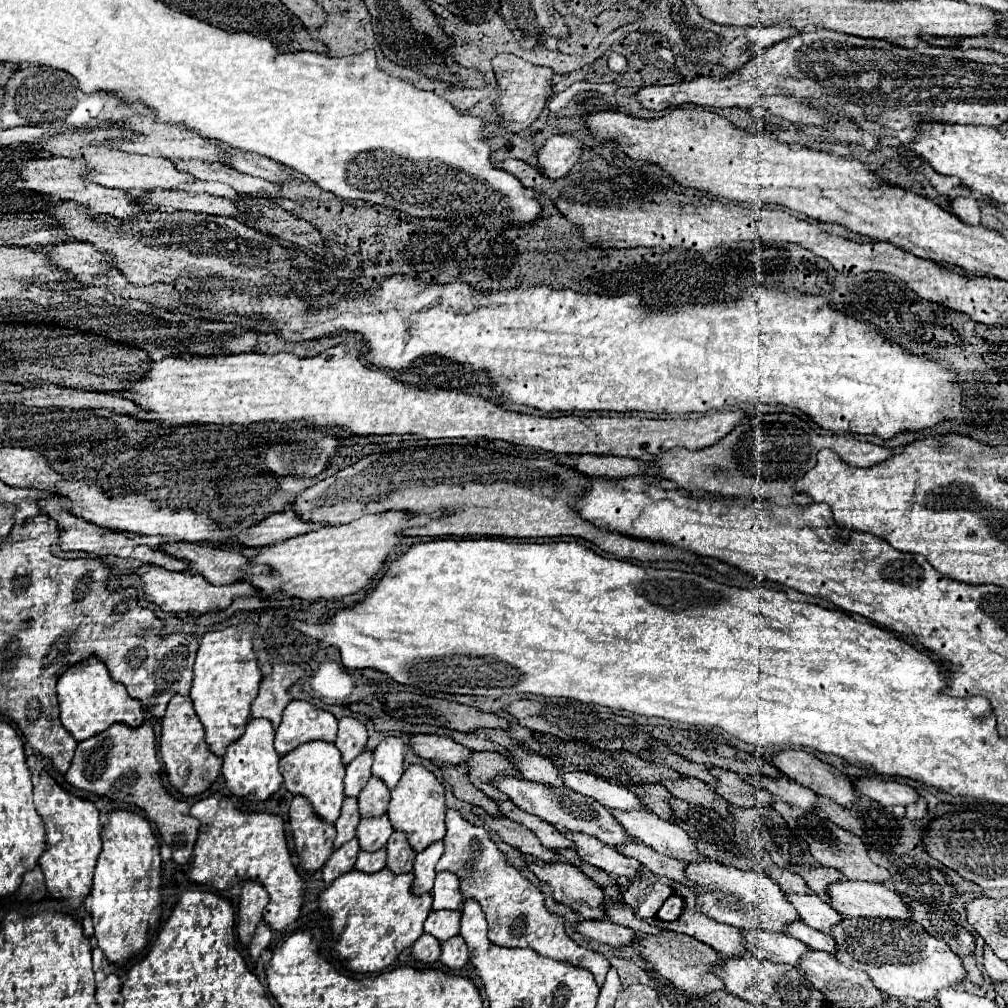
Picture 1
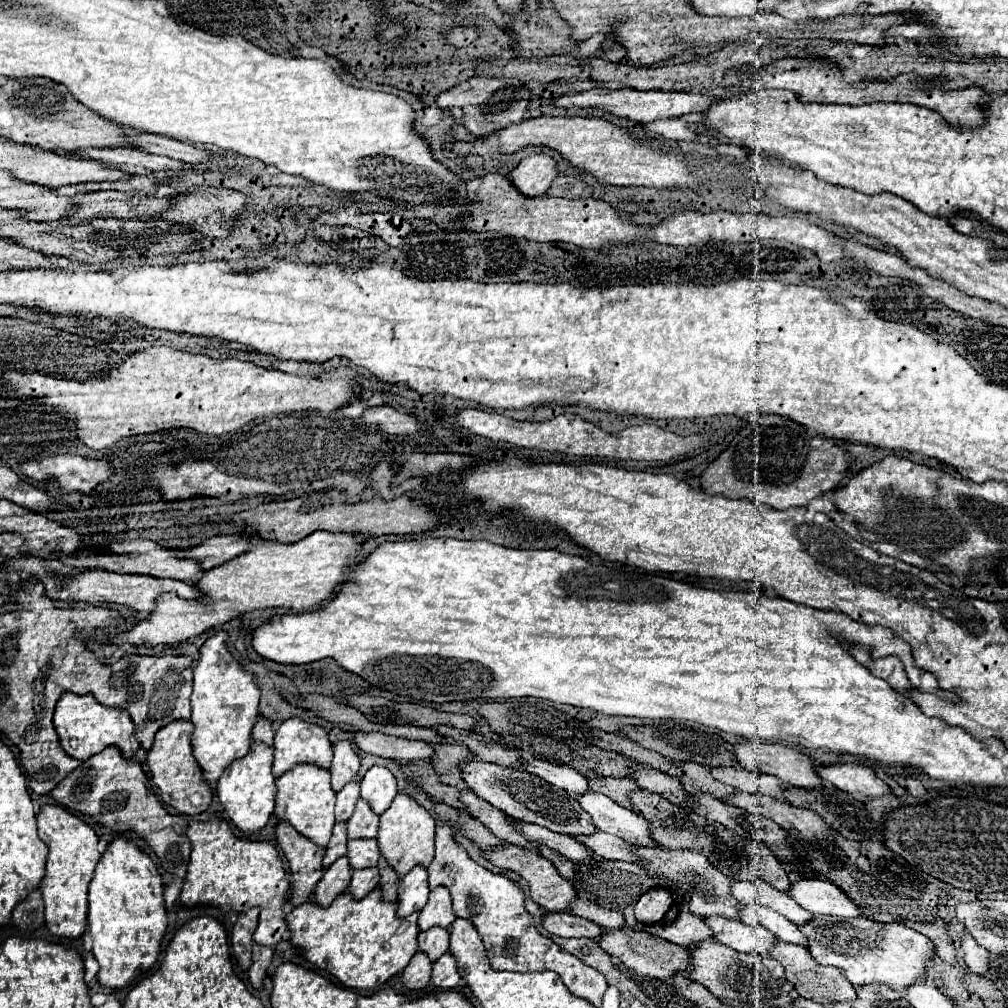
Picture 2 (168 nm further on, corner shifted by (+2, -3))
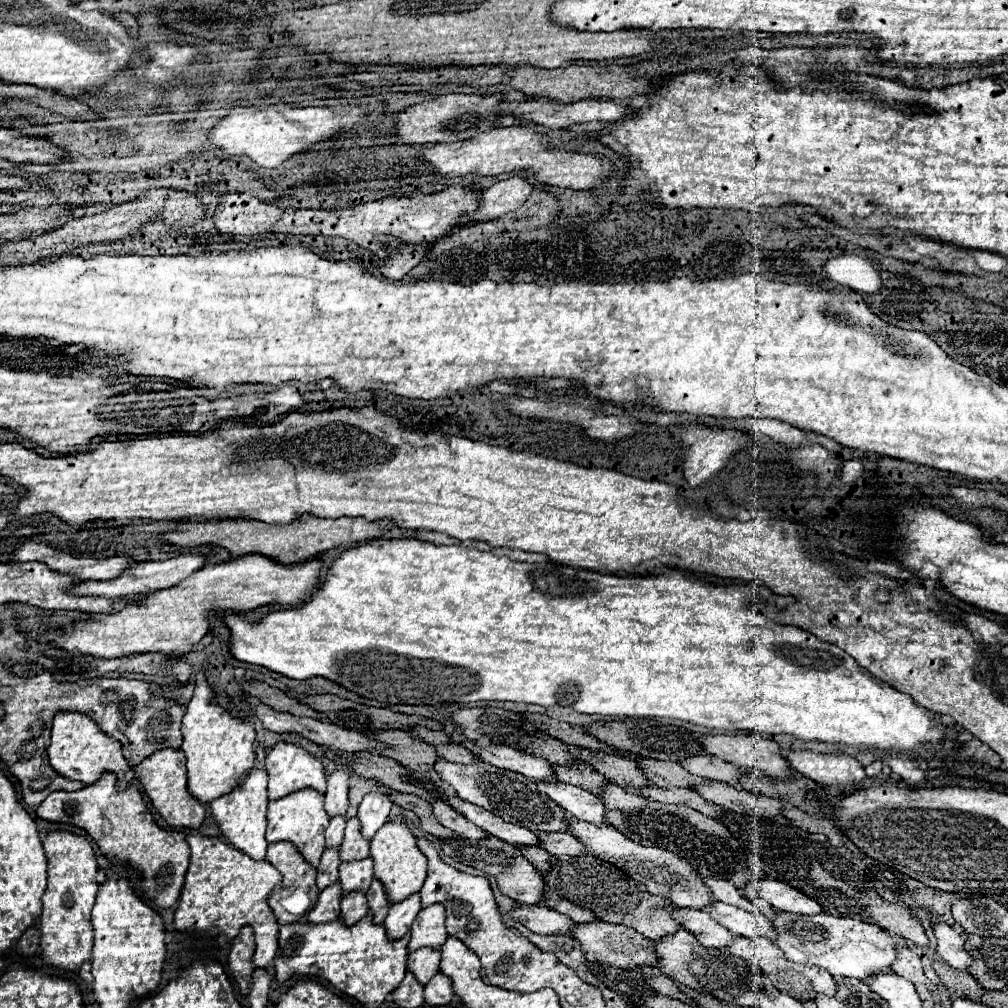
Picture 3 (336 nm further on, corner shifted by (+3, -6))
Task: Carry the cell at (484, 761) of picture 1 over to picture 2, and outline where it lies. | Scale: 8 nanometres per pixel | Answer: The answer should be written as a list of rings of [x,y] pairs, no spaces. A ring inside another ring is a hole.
[[[437,743],[437,745],[433,745],[433,749],[435,749],[433,765],[435,765],[435,771],[437,771],[439,779],[447,785],[457,787],[459,791],[471,791],[469,785],[461,777],[461,767],[459,765],[475,759],[475,755],[461,743],[451,743],[451,745]]]

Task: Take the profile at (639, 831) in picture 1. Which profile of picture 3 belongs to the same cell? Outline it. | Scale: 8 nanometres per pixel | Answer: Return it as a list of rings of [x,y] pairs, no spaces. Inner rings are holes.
[[[544,780],[536,782],[538,790],[546,794],[550,800],[554,800],[560,808],[564,808],[570,816],[578,820],[588,820],[594,824],[604,824],[604,804],[600,804],[600,798],[586,792],[584,788],[564,784],[558,780]]]

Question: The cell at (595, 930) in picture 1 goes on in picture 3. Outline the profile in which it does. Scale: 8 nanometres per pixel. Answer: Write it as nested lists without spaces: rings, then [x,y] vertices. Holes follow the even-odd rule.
[[[544,904],[516,906],[508,914],[534,934],[568,934],[574,926],[574,922],[568,916],[562,916],[546,908]]]

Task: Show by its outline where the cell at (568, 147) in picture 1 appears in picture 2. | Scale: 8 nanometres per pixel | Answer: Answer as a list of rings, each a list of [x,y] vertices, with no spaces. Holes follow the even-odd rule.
[[[533,153],[533,155],[525,157],[509,173],[509,179],[523,195],[537,197],[549,189],[549,185],[557,177],[557,173],[559,173],[559,165],[551,155]]]

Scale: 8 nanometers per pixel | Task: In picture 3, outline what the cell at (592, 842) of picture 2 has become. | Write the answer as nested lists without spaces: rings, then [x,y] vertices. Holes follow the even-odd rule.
[[[540,832],[536,836],[540,840],[540,848],[544,848],[548,854],[554,854],[554,856],[584,854],[584,844],[574,840],[574,836],[570,836],[570,832],[552,832],[552,834]]]

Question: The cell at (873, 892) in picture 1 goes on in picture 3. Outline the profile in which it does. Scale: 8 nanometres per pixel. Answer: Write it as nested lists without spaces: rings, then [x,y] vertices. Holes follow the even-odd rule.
[[[758,878],[758,880],[750,882],[742,890],[742,894],[750,900],[764,900],[774,910],[780,910],[780,912],[794,912],[794,914],[822,912],[822,906],[816,900],[810,900],[800,890],[796,890],[784,882],[776,882],[776,880]]]

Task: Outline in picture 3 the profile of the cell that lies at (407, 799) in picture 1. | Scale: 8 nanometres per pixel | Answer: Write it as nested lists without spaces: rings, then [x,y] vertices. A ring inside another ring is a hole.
[[[404,820],[386,822],[370,842],[370,858],[374,860],[374,876],[382,882],[390,904],[406,900],[408,896],[420,892],[426,880],[426,856],[416,848],[416,838]]]

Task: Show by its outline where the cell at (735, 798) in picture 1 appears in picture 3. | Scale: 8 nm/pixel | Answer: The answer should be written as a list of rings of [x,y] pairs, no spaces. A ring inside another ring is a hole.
[[[636,758],[636,766],[646,774],[648,782],[660,788],[680,788],[680,786],[696,786],[704,780],[684,770],[678,762],[664,762],[652,758]]]

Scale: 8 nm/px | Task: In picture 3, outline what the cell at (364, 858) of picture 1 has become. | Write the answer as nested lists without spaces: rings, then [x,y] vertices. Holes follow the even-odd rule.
[[[354,892],[354,894],[348,894],[342,898],[342,904],[340,904],[340,920],[346,924],[346,926],[354,926],[360,918],[364,918],[368,914],[368,904],[366,904],[366,896],[360,894],[360,892]]]

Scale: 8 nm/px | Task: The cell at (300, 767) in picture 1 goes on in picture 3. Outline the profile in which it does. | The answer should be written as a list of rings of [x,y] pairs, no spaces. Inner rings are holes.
[[[300,790],[292,792],[280,800],[274,800],[268,804],[268,832],[266,840],[272,842],[292,842],[298,852],[304,856],[308,864],[314,868],[320,862],[320,856],[324,852],[324,830],[328,828],[328,814],[324,810],[324,796],[312,792],[312,790]]]

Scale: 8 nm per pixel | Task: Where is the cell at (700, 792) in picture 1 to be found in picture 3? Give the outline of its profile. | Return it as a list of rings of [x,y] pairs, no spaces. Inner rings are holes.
[[[568,746],[572,758],[578,758],[586,764],[590,764],[596,772],[606,776],[606,780],[622,786],[628,792],[640,794],[640,788],[644,788],[648,782],[644,780],[644,774],[636,768],[632,758],[624,758],[620,754],[612,752],[596,752],[580,746]]]

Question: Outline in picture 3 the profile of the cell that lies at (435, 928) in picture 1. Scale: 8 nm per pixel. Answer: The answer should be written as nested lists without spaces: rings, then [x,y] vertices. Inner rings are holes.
[[[422,948],[416,952],[408,954],[406,970],[416,976],[416,980],[426,986],[428,980],[438,972],[438,962],[440,962],[440,952],[432,948]]]

